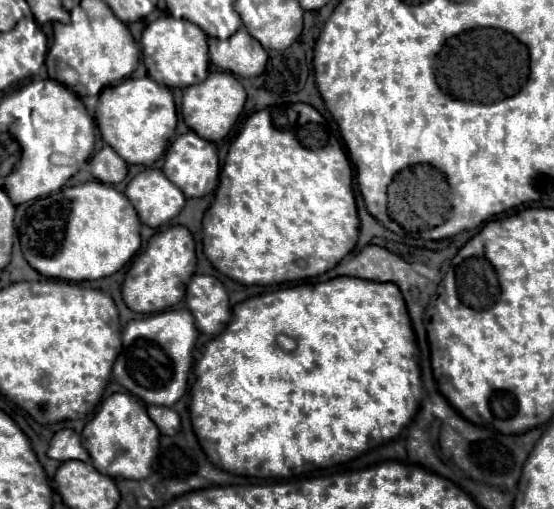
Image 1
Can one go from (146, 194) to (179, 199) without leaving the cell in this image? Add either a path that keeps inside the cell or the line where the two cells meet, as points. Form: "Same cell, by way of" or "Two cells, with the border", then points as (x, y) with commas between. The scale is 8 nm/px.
Same cell, by way of (162, 190), (175, 193)

